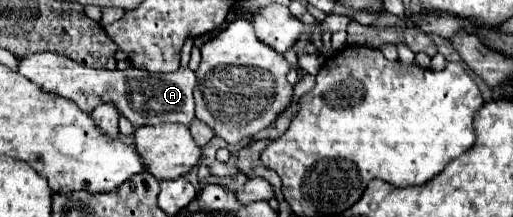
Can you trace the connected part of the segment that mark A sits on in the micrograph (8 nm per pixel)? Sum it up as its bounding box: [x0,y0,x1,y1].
[17,51,197,129]

